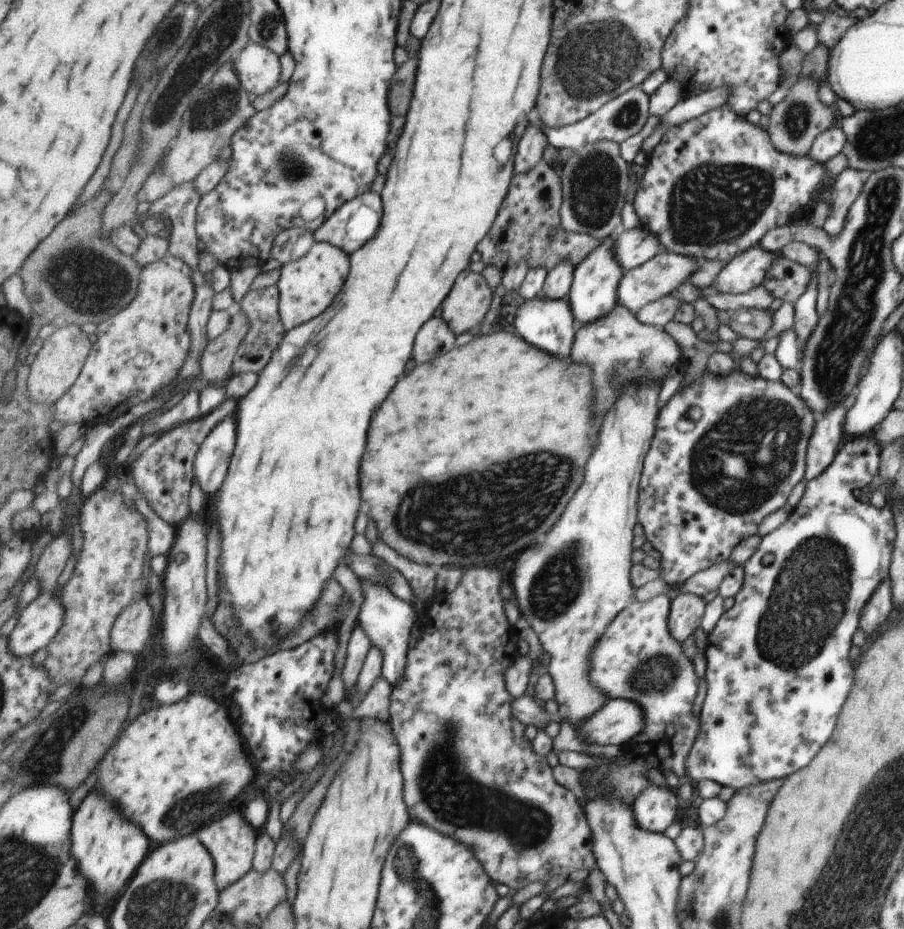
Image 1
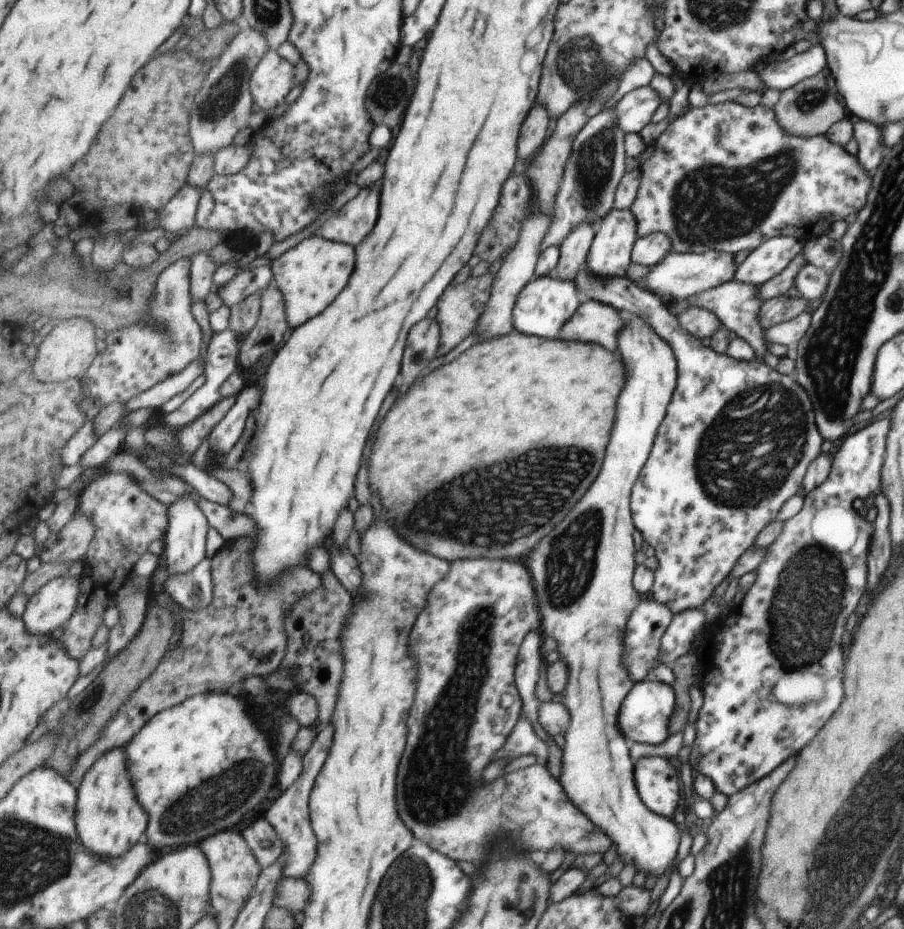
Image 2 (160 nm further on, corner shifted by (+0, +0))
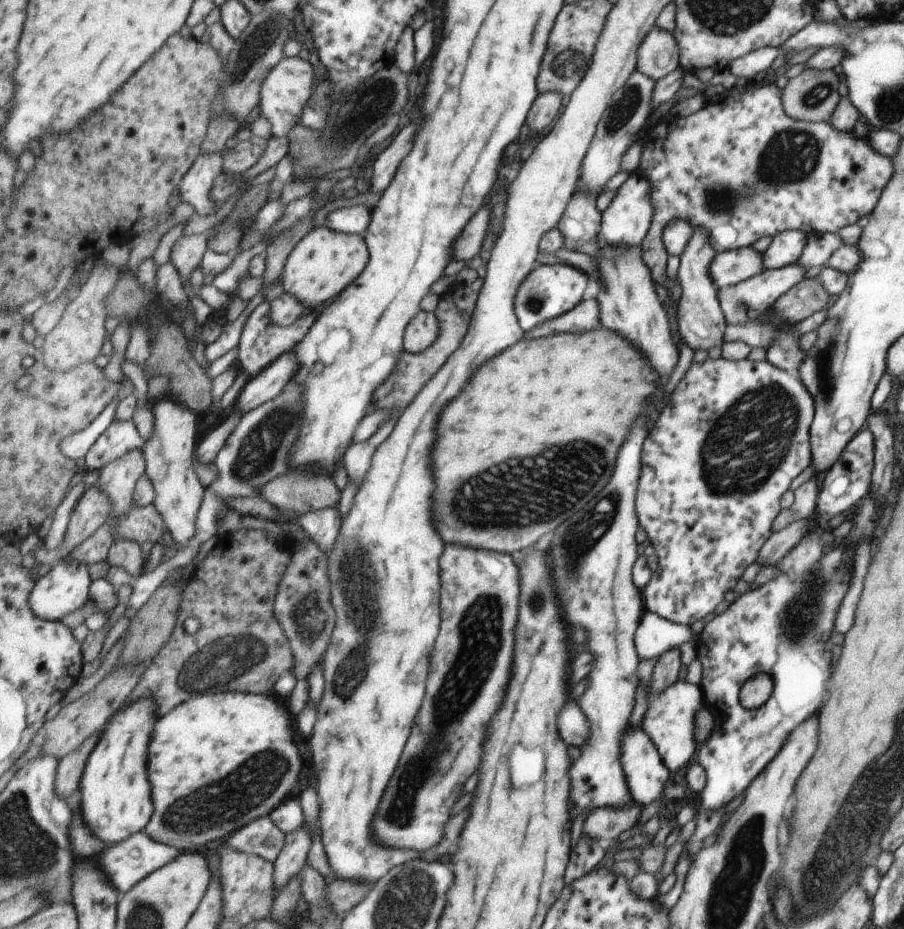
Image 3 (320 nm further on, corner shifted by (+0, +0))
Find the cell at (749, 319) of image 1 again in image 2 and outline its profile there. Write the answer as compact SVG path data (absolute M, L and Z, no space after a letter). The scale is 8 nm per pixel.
M800 294L795 298L779 295L767 299L758 310L758 323L763 330L774 324L790 321L805 310L807 301L808 299Z

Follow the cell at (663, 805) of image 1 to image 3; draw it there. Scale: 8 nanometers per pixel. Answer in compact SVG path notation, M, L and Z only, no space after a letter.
M640 726L627 730L627 738L623 738L623 770L627 770L625 780L627 780L629 794L633 796L634 802L644 806L653 801L658 801L657 796L661 794L661 788L665 786L669 772L667 772L667 766L658 753L657 747Z

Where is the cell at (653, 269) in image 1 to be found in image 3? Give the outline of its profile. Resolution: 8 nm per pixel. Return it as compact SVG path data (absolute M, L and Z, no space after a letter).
M751 245L739 250L729 250L729 252L717 253L709 265L709 274L712 283L716 288L731 286L738 282L745 281L749 277L759 274L763 270L762 256L755 251Z

